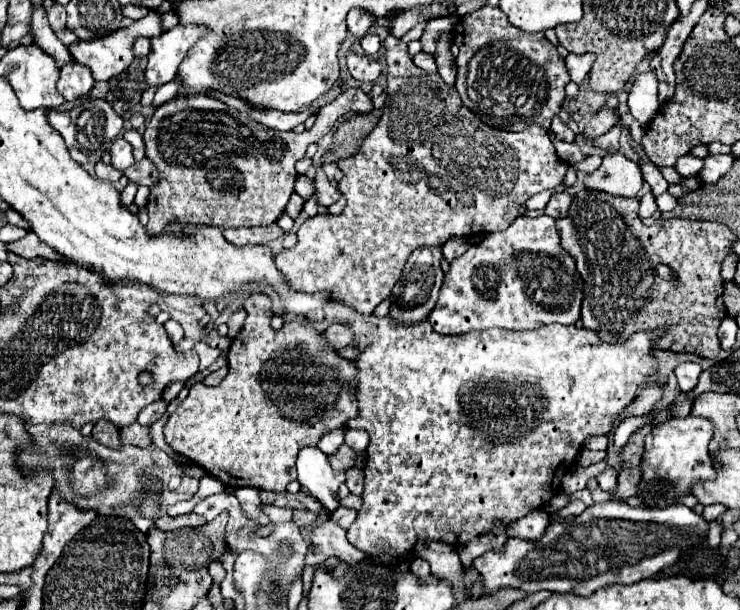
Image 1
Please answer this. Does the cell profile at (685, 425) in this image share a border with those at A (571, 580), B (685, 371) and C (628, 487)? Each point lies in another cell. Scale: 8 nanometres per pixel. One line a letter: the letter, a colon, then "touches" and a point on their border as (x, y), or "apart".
A: touches (658, 507)
B: apart
C: touches (641, 478)

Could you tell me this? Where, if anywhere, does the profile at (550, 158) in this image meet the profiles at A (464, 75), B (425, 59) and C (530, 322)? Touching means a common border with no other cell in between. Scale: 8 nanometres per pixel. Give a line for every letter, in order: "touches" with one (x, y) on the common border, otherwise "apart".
A: touches (491, 125)
B: touches (422, 68)
C: touches (498, 230)

